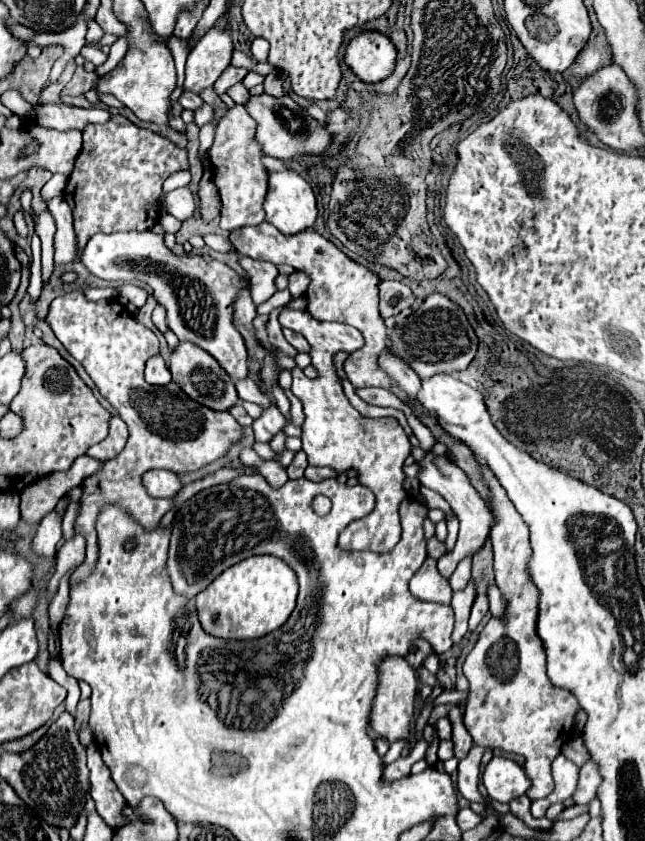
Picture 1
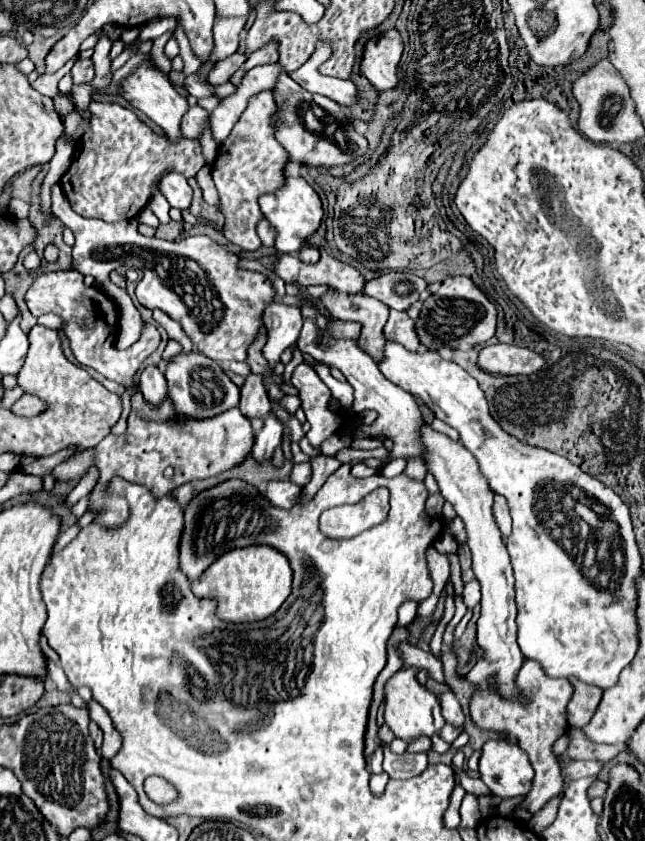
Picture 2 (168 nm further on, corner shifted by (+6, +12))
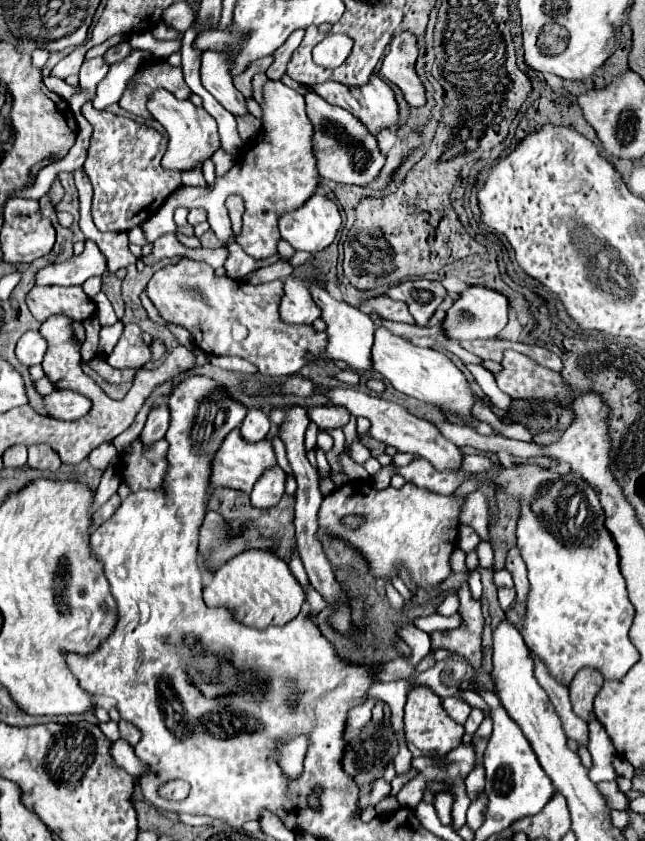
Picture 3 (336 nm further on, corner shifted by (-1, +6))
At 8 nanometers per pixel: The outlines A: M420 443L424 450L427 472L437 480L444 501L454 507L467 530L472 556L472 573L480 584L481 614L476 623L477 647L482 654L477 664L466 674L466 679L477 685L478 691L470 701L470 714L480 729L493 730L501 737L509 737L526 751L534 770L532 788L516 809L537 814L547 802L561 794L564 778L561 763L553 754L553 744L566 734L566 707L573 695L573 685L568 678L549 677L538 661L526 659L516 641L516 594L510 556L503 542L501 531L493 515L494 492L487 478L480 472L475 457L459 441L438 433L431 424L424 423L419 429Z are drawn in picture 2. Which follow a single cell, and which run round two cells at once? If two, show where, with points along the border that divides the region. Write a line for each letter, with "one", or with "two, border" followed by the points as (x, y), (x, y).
A: two, border (525, 660), (518, 670), (515, 684), (526, 702), (506, 698), (487, 683), (479, 687)

